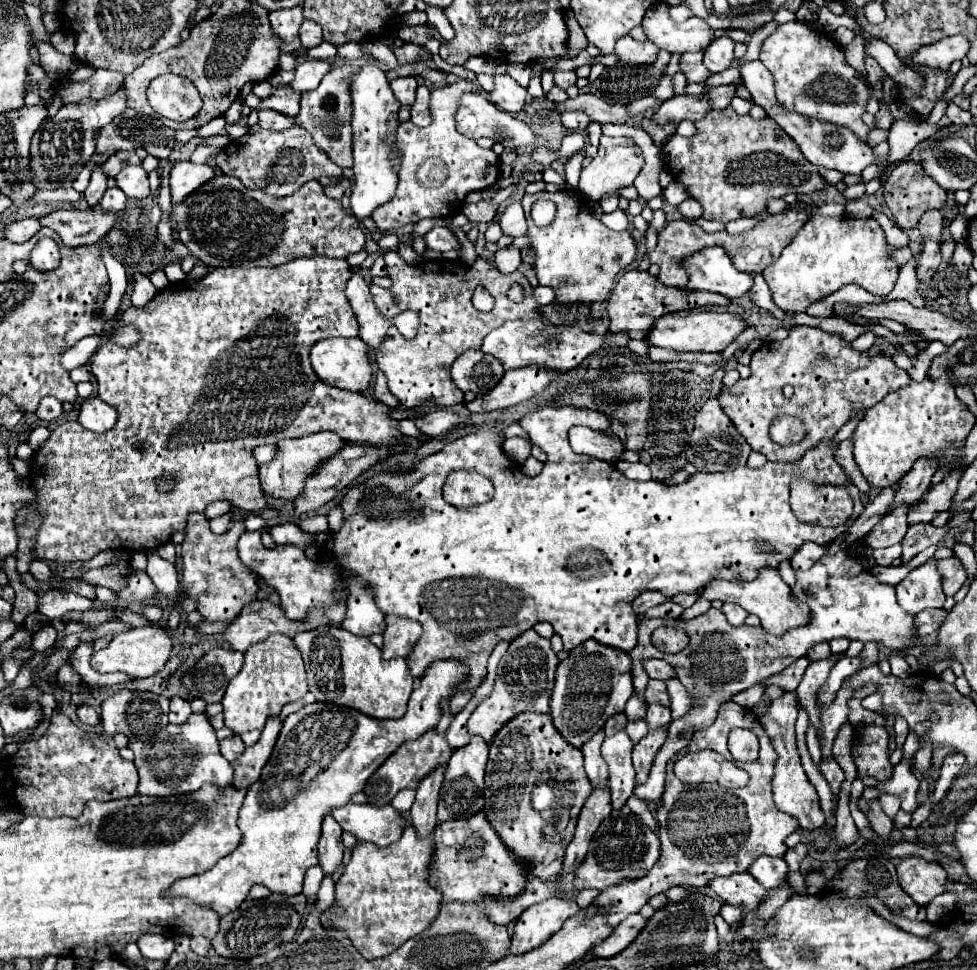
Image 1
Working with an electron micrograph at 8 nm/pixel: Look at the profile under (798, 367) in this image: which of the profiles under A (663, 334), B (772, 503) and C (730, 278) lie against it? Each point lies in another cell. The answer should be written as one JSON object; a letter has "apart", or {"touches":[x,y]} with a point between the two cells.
{"A":"apart","B":{"touches":[802,456]},"C":"apart"}

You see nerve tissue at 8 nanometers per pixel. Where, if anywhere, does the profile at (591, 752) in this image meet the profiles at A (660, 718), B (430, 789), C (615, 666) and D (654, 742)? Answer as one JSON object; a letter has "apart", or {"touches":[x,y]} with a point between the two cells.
{"A":"apart","B":"apart","C":{"touches":[590,738]},"D":"apart"}

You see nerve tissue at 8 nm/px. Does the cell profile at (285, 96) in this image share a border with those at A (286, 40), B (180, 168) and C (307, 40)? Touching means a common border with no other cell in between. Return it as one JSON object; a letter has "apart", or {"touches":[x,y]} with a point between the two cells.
{"A":"apart","B":"apart","C":"apart"}

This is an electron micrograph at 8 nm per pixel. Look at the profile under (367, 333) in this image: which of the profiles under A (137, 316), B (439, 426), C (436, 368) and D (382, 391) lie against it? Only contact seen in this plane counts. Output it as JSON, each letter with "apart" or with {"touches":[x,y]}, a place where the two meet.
{"A":{"touches":[351,305]},"B":"apart","C":{"touches":[378,307]},"D":"apart"}

